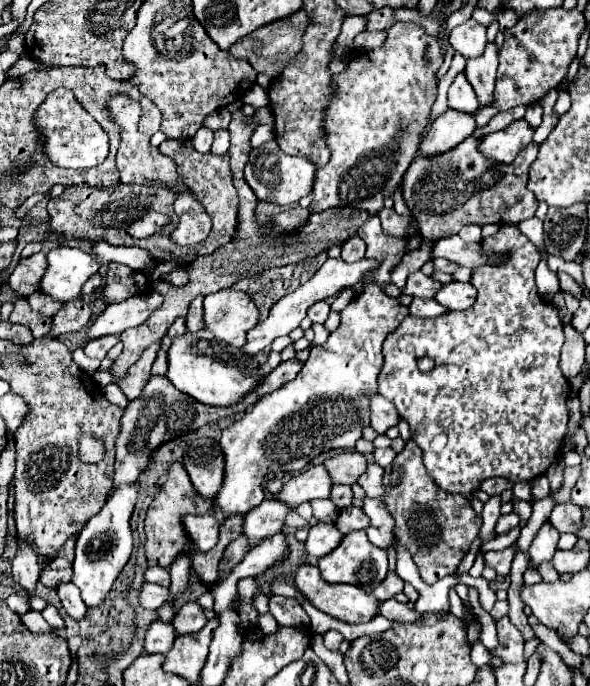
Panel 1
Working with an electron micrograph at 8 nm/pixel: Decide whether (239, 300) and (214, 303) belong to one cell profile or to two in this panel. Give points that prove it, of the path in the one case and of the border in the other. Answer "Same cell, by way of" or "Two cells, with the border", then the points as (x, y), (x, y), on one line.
Same cell, by way of (226, 306)

